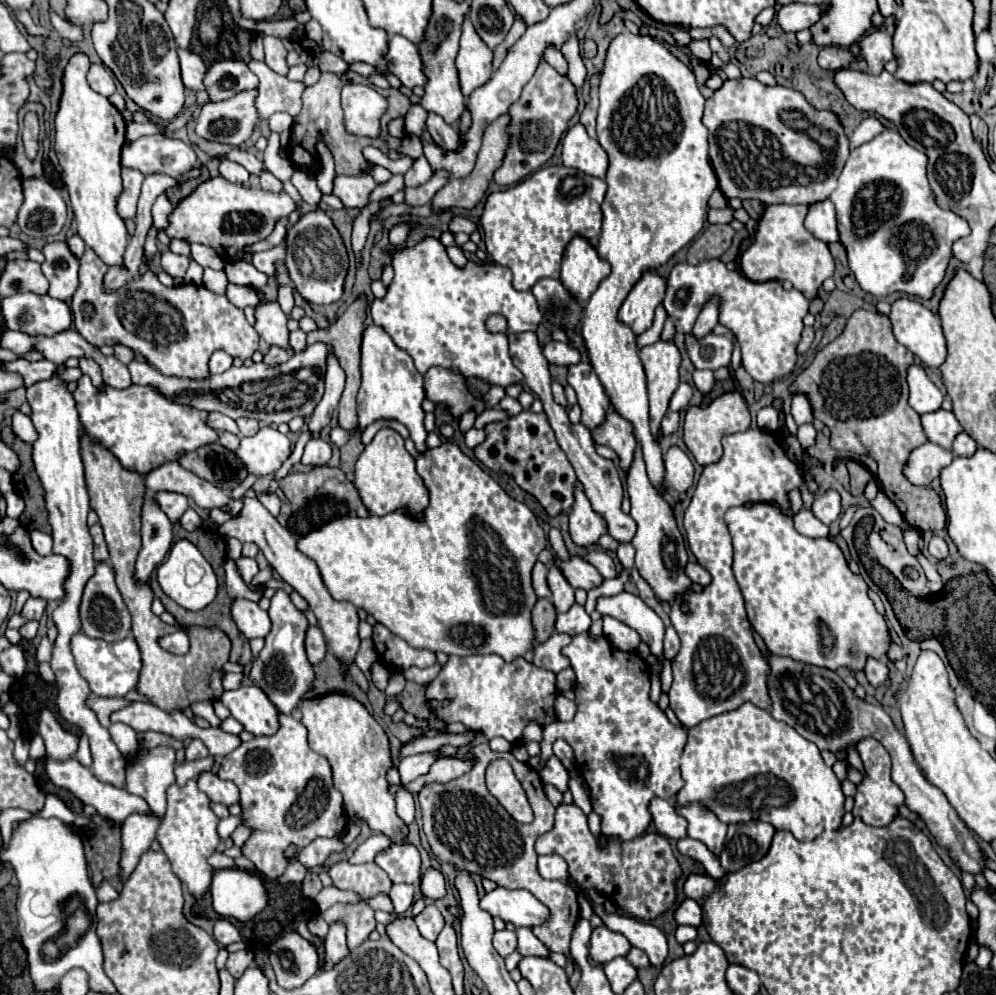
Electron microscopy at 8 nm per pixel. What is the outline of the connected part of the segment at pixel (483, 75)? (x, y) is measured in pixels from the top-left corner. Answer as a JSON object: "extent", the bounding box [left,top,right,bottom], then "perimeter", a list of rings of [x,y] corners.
{"extent":[456,18,492,94],"perimeter":[[[468,18],[462,26],[456,68],[460,74],[462,94],[472,94],[472,90],[484,86],[492,78],[492,52],[480,40]]]}

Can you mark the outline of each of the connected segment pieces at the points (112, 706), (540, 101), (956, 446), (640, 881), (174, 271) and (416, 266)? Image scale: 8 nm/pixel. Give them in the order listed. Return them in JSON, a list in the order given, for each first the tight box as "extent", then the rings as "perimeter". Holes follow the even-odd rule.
[{"extent":[86,696,128,728],"perimeter":[[[88,696],[86,704],[96,712],[98,716],[98,722],[104,726],[104,728],[110,728],[110,712],[114,710],[120,710],[124,708],[128,702],[124,698],[102,698],[102,696]]]},{"extent":[494,60,576,186],"perimeter":[[[540,60],[536,74],[522,90],[522,96],[508,108],[508,150],[504,154],[502,166],[494,174],[494,180],[502,186],[510,186],[544,166],[552,158],[560,136],[566,132],[570,118],[576,114],[576,108],[576,86],[570,82],[568,76],[558,74],[546,60]]]},{"extent":[952,432,978,456],"perimeter":[[[960,432],[956,436],[956,442],[952,444],[952,450],[956,456],[970,456],[970,454],[974,454],[976,448],[978,448],[978,444],[966,432]]]},{"extent":[536,802,680,920],"perimeter":[[[562,802],[560,806],[556,806],[554,828],[548,830],[548,834],[536,838],[536,854],[562,856],[568,862],[570,874],[584,890],[592,886],[598,888],[618,908],[626,910],[630,916],[636,916],[640,920],[654,920],[676,898],[674,880],[680,874],[680,866],[664,836],[642,834],[626,844],[618,844],[616,840],[606,840],[606,850],[600,850],[596,838],[588,830],[586,816],[576,804]]]},{"extent":[160,252,190,278],"perimeter":[[[162,252],[162,258],[160,258],[160,264],[164,268],[164,272],[168,272],[172,278],[184,278],[186,270],[188,270],[188,264],[190,264],[190,258],[188,256],[180,256],[180,254],[174,254],[174,252]]]},{"extent":[370,236,542,388],"perimeter":[[[426,236],[412,248],[402,248],[392,252],[392,268],[394,268],[394,278],[392,284],[386,290],[384,298],[376,298],[370,304],[370,316],[374,324],[386,328],[386,332],[392,336],[392,340],[406,350],[420,374],[424,374],[430,366],[442,366],[442,368],[454,368],[464,376],[478,376],[490,384],[498,384],[502,388],[510,384],[520,384],[522,382],[522,372],[514,366],[510,354],[508,354],[508,336],[506,334],[516,334],[516,332],[526,332],[526,330],[536,330],[542,314],[538,310],[536,298],[532,292],[518,292],[512,286],[512,272],[506,266],[500,264],[478,264],[474,260],[468,260],[466,266],[456,266],[448,254],[444,244],[434,238]],[[492,316],[504,316],[508,322],[506,332],[488,332],[486,330],[486,320]]]}]

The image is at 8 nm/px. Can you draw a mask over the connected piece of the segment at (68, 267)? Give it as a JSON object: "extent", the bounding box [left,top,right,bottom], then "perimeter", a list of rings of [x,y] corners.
{"extent":[42,242,80,300],"perimeter":[[[48,242],[42,252],[46,256],[42,272],[50,282],[48,294],[58,300],[70,300],[80,286],[78,258],[68,250],[66,242]]]}

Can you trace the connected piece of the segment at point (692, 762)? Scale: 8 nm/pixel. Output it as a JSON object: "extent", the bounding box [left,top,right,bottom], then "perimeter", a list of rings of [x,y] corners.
{"extent":[674,702,844,840],"perimeter":[[[744,702],[742,706],[738,706],[736,710],[718,714],[714,718],[708,718],[704,722],[700,722],[698,726],[688,730],[688,744],[684,748],[682,754],[682,778],[684,778],[684,788],[676,794],[674,804],[680,802],[680,806],[688,806],[688,802],[708,802],[708,806],[712,806],[712,812],[716,814],[716,818],[720,818],[720,822],[724,824],[732,824],[732,822],[748,822],[748,820],[762,820],[772,824],[776,830],[788,830],[794,834],[796,840],[814,840],[822,830],[836,830],[842,824],[842,814],[844,814],[844,794],[840,790],[840,780],[834,776],[832,768],[828,768],[820,756],[820,750],[808,742],[806,738],[802,738],[792,726],[778,722],[770,716],[768,710],[762,710],[758,706],[754,706],[752,702]]]}

